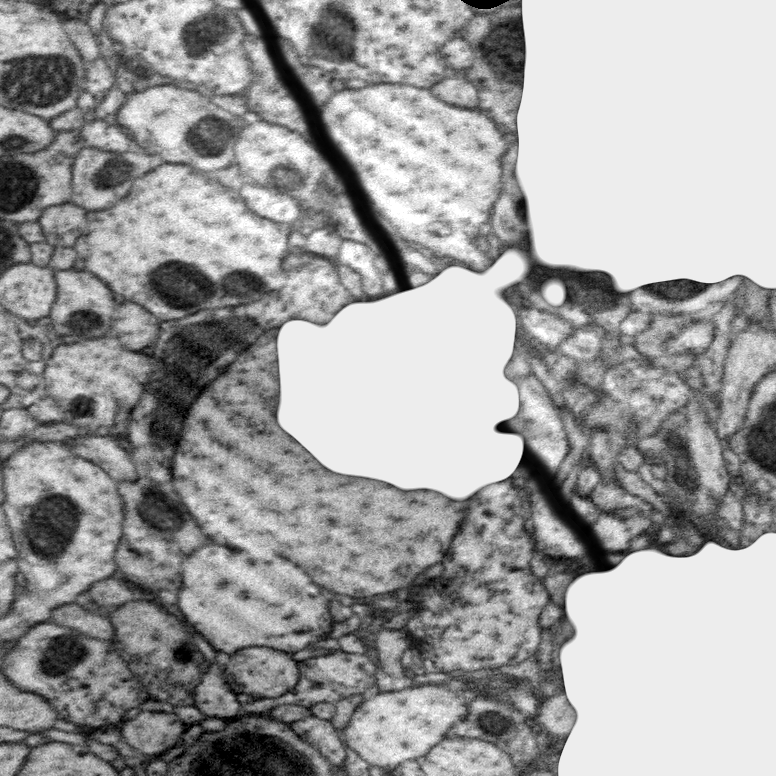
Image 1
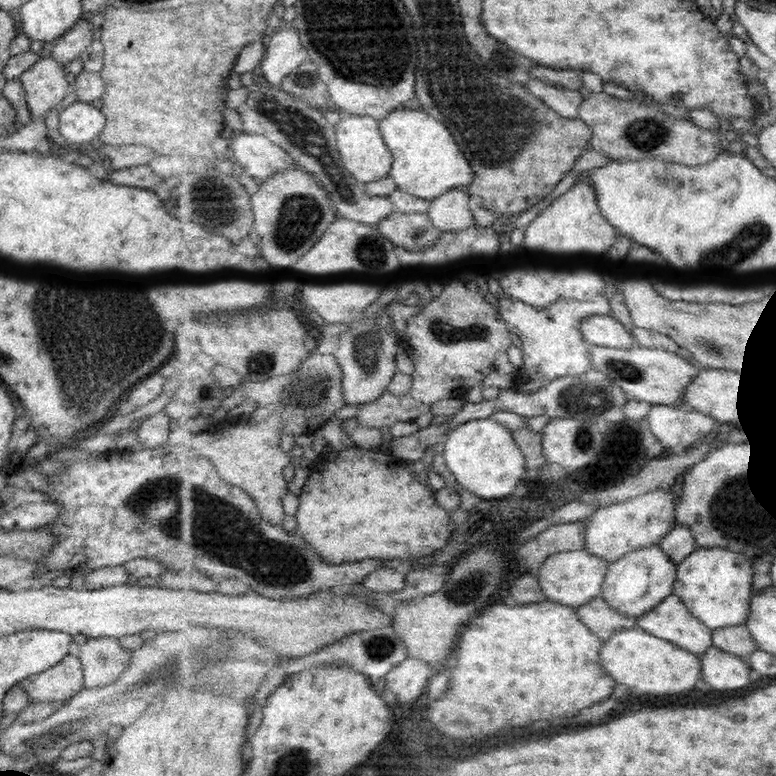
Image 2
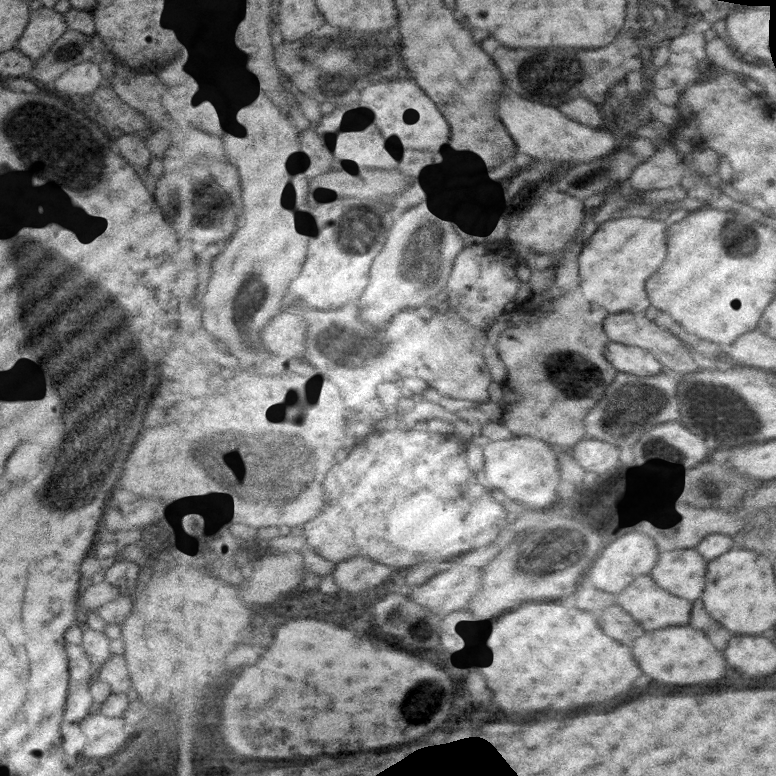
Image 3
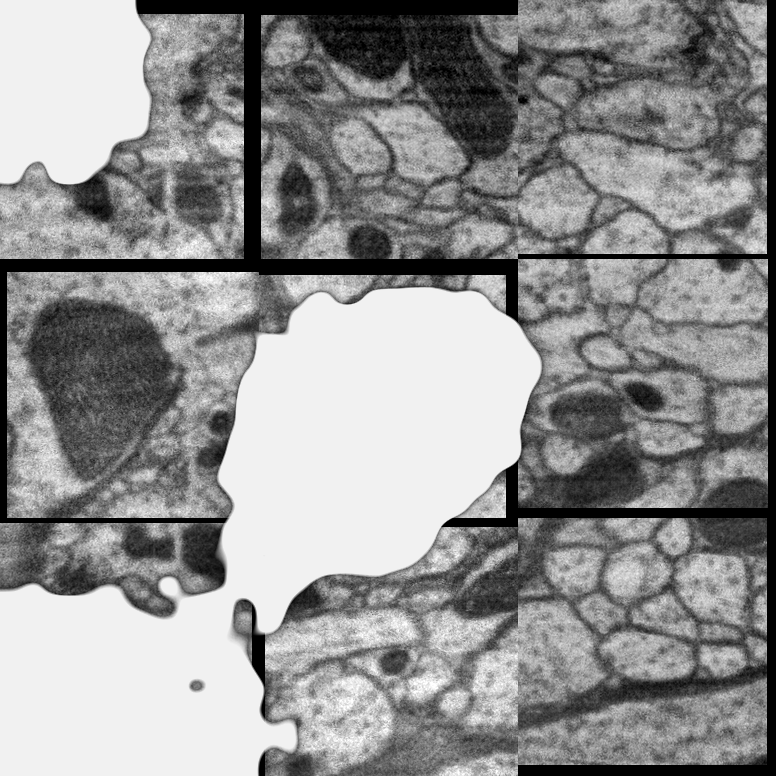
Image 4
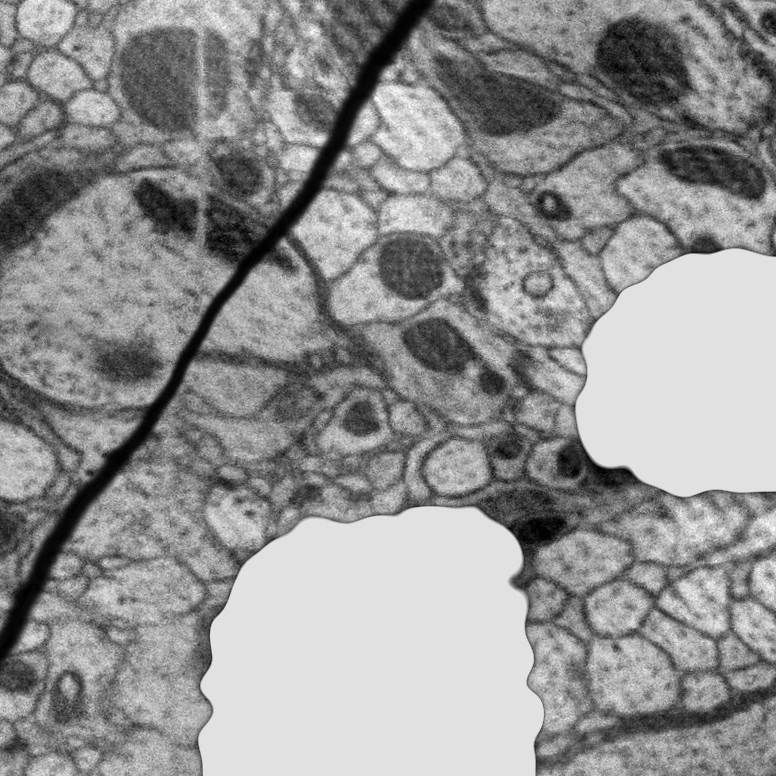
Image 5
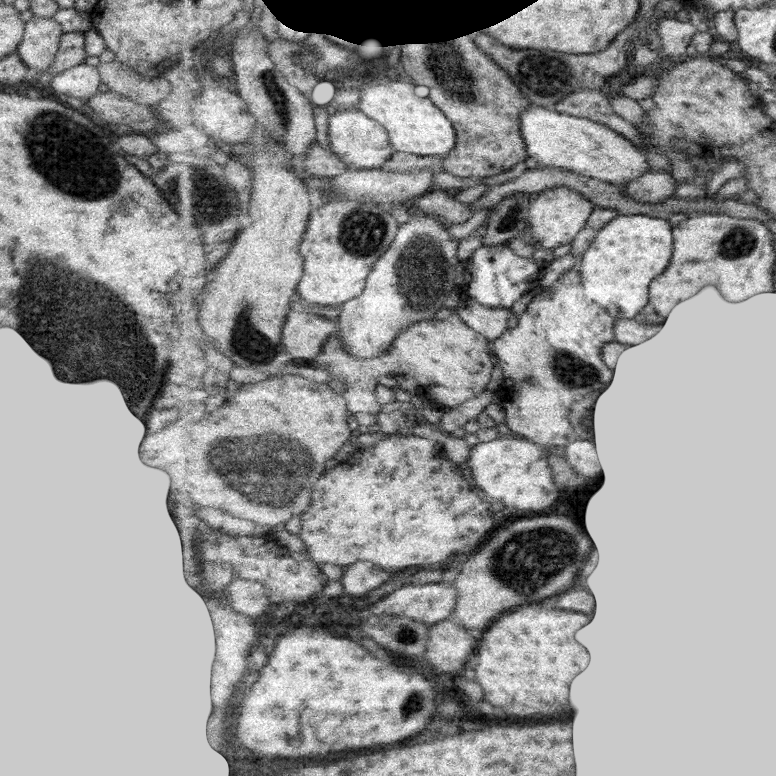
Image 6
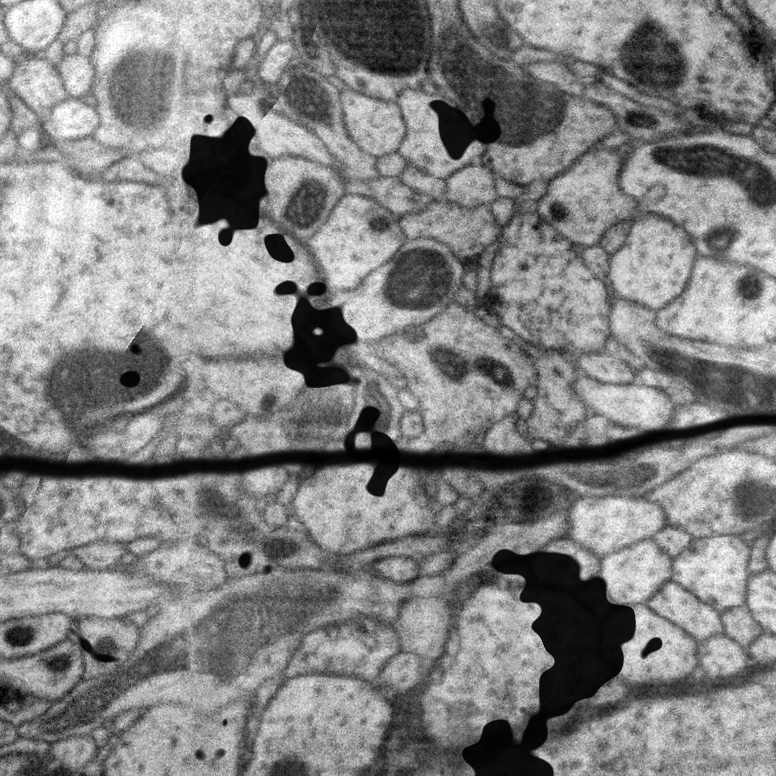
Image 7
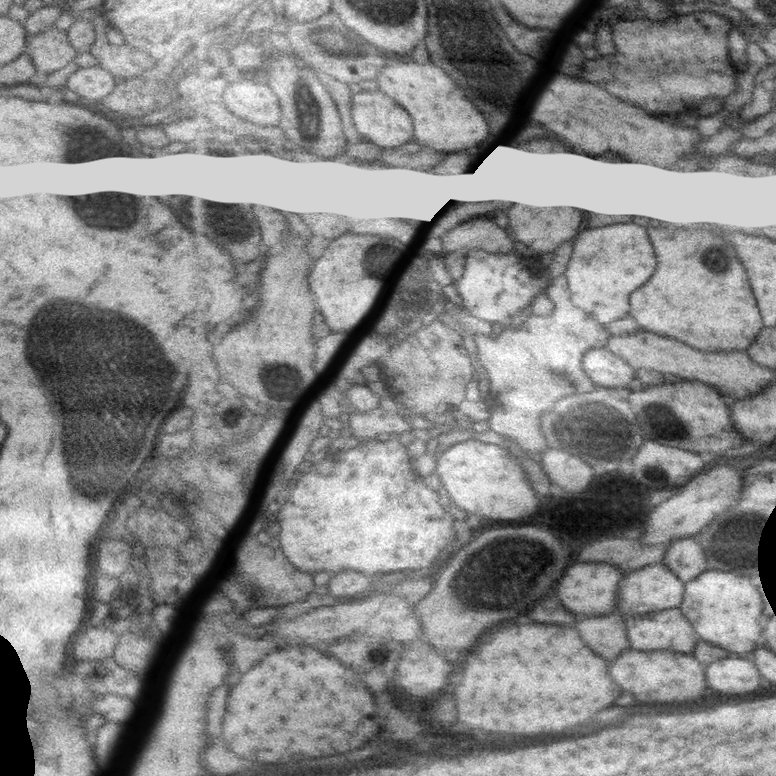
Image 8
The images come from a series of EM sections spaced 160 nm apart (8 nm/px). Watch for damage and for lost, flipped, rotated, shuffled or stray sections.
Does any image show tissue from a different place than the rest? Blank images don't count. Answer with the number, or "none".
1

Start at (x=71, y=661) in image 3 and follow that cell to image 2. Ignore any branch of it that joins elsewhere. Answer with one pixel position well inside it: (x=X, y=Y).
(x=57, y=685)

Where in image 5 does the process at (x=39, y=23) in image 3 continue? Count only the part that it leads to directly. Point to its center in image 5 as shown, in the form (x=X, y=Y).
(x=54, y=77)

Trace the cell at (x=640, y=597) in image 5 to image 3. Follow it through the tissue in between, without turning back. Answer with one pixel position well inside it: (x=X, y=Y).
(x=684, y=572)

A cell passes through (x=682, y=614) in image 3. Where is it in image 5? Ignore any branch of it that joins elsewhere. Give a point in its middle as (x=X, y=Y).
(x=691, y=651)

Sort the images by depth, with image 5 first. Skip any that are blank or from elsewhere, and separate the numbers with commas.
5, 7, 2, 4, 8, 6, 3

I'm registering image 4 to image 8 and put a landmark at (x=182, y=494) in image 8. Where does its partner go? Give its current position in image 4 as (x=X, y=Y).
(x=171, y=487)

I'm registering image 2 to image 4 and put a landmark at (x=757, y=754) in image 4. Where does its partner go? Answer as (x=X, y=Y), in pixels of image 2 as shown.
(x=766, y=762)

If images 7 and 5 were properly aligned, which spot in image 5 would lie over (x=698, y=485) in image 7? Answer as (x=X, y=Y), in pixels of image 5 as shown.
(x=688, y=511)

